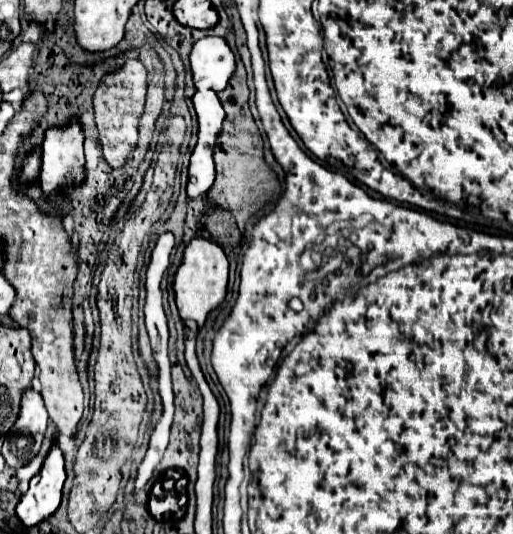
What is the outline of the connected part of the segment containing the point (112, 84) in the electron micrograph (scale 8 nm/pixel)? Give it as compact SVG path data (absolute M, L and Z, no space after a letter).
M128 59L120 69L106 73L94 93L98 139L104 159L112 169L124 167L128 157L134 153L138 145L138 135L140 135L138 123L140 117L144 115L146 91L148 91L148 69L140 59Z

